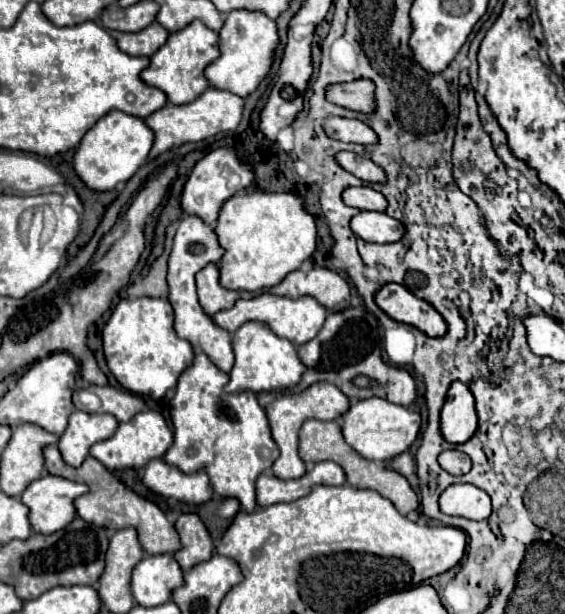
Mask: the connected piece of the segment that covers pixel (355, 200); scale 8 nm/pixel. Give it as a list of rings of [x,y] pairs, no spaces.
[[[347,187],[343,191],[343,203],[367,211],[385,211],[387,207],[387,199],[371,187]]]

